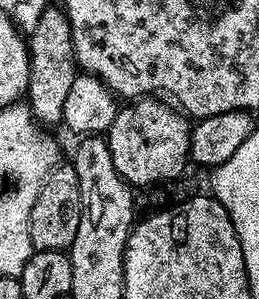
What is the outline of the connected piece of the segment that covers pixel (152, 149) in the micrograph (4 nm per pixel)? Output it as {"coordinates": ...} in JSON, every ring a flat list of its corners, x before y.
{"coordinates":[[141,98,125,103,106,133,114,170,136,190,181,179,185,175,184,167,190,164,188,151,192,130,189,117,175,107,167,108,163,102,160,98]]}

